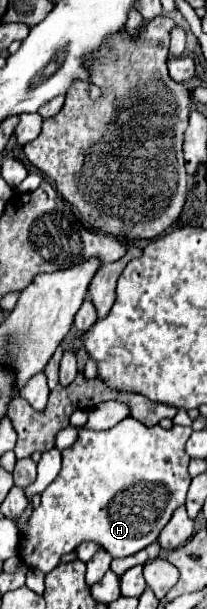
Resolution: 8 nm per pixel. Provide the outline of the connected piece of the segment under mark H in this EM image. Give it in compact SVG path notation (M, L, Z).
M127 417L105 431L81 429L79 439L69 449L61 451L63 467L55 481L43 491L41 505L33 509L27 527L21 531L19 559L23 559L31 569L35 567L49 573L61 563L63 555L75 551L83 541L99 543L115 559L129 557L157 541L173 511L185 505L187 499L191 477L187 473L189 455L185 453L185 441L191 431L191 427L183 425L175 425L169 431L159 425L147 427L133 417Z

